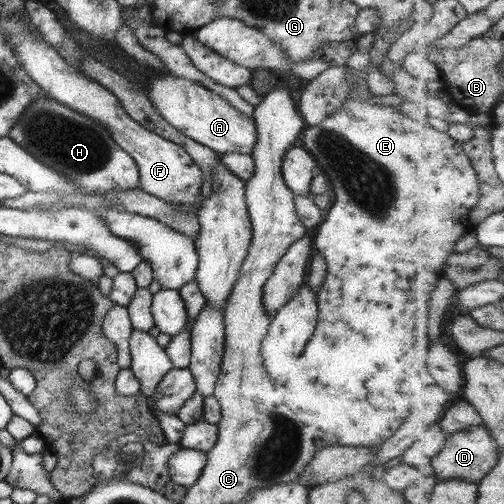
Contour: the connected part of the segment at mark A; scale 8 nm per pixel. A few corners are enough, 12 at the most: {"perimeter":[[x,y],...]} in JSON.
{"perimeter":[[165,72],[155,112],[218,155],[251,154],[253,119],[201,83]]}

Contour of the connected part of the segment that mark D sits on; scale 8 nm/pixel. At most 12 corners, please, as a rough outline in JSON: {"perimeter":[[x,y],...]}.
{"perimeter":[[484,426],[449,434],[430,462],[439,481],[479,484],[499,446]]}

